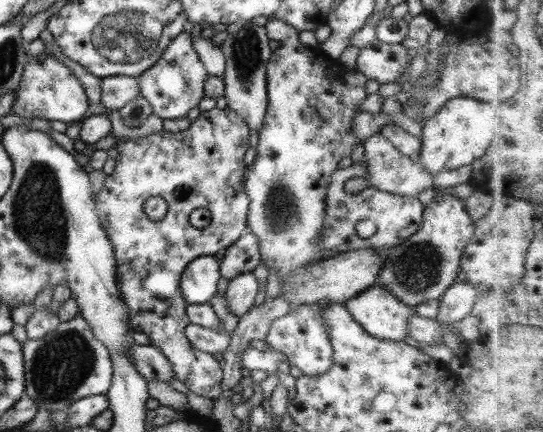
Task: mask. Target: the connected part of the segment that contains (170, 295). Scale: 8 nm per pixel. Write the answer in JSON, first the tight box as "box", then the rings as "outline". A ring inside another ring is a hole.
{"box":[94,107,249,399],"outline":[[[213,107],[207,111],[201,111],[196,119],[190,121],[188,128],[178,131],[170,132],[162,129],[159,133],[152,133],[145,137],[137,137],[136,139],[129,139],[121,145],[114,145],[119,152],[119,156],[116,159],[116,163],[112,172],[105,177],[103,185],[100,190],[94,195],[94,207],[99,219],[99,224],[103,227],[103,230],[106,232],[107,238],[110,240],[110,243],[113,247],[114,257],[116,260],[115,266],[115,284],[117,284],[117,292],[123,300],[123,304],[127,306],[127,322],[130,323],[129,330],[131,333],[141,333],[145,334],[149,340],[148,345],[153,348],[157,348],[168,362],[171,363],[172,371],[175,373],[175,376],[183,386],[186,386],[189,392],[193,392],[195,396],[203,396],[203,398],[214,399],[220,393],[222,388],[222,368],[219,367],[219,364],[212,355],[200,352],[199,350],[193,349],[189,345],[189,341],[185,339],[185,325],[188,322],[185,308],[187,304],[184,302],[184,298],[181,296],[179,291],[179,280],[181,279],[181,273],[185,269],[185,265],[188,262],[191,262],[196,256],[211,256],[215,252],[219,252],[221,249],[226,249],[228,246],[231,246],[244,232],[247,231],[248,226],[246,225],[246,214],[248,211],[248,198],[246,192],[244,191],[243,178],[246,173],[247,167],[243,163],[243,154],[248,148],[248,131],[249,127],[244,123],[244,120],[241,117],[238,117],[230,108],[217,108]],[[159,196],[167,203],[166,213],[163,215],[161,220],[152,221],[146,217],[146,214],[143,211],[142,204],[146,198]],[[194,208],[205,208],[209,212],[209,223],[207,226],[202,229],[195,228],[191,226],[187,218],[189,214],[193,212]]]}

